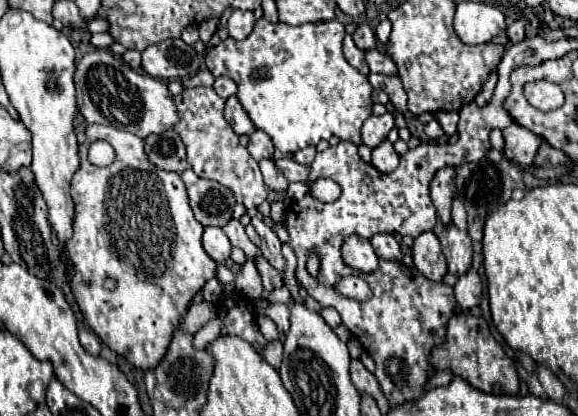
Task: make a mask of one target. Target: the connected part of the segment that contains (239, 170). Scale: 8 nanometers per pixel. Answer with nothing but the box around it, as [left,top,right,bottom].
[174,87,268,209]

